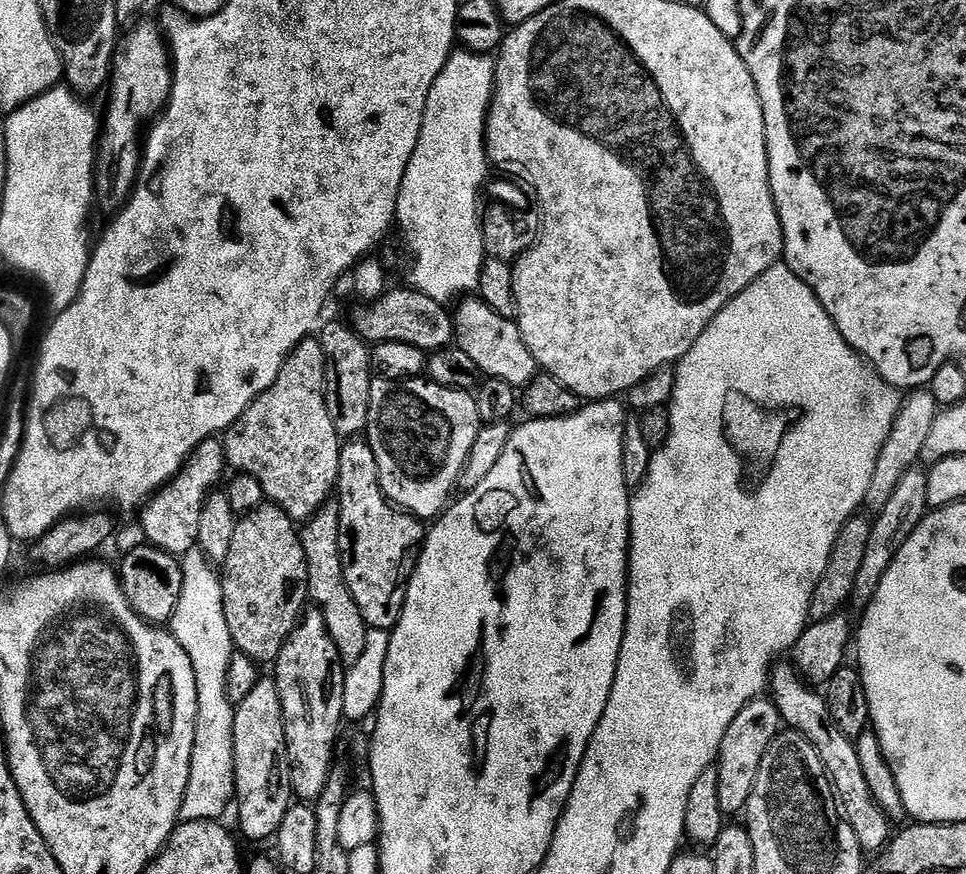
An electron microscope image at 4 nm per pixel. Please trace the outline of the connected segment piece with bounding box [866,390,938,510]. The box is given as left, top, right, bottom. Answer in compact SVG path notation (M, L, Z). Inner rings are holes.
M912 390L908 397L899 401L896 417L889 430L888 436L881 446L878 460L874 462L874 474L870 478L870 486L866 493L867 507L878 510L888 500L898 484L898 478L906 470L917 463L916 458L920 458L926 444L926 437L930 434L930 426L934 426L934 418L938 411L938 405L934 394L930 390Z

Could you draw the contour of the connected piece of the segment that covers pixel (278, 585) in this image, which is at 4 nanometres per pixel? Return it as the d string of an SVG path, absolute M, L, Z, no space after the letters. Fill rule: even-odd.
M262 502L253 512L245 512L237 519L230 554L226 554L226 562L222 566L222 587L224 618L235 651L255 662L275 661L285 640L301 619L309 599L301 533L278 505Z

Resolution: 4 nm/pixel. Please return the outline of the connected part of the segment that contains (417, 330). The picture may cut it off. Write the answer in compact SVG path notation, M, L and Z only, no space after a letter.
M405 286L394 292L385 291L378 299L360 307L364 308L353 314L350 324L360 339L369 345L402 342L420 348L425 354L431 354L449 347L455 341L456 326L453 313L445 305L422 294L416 288Z

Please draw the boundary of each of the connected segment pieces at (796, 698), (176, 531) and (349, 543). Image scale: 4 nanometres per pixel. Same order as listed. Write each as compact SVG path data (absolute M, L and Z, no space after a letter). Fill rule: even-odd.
M791 662L780 663L773 663L766 688L769 693L772 691L770 699L780 712L781 721L789 729L801 732L814 746L824 772L828 775L828 781L832 784L836 807L854 830L861 849L865 853L879 853L893 835L894 828L882 806L878 806L874 794L870 794L870 786L866 786L866 774L862 774L862 765L858 762L858 750L853 737L846 735L834 722L827 699L821 693L819 696L816 692L808 692L809 685L797 672L796 665Z
M219 439L204 440L188 455L188 461L172 483L164 485L147 504L143 505L138 523L145 530L146 541L151 547L160 550L163 544L169 544L168 552L175 558L183 557L186 548L196 544L198 538L198 518L204 509L204 503L212 495L220 479L225 479L226 461L224 445Z
M364 438L341 443L334 492L340 508L337 550L345 586L368 628L391 630L400 617L408 578L424 543L425 521L401 511L384 496L379 484L379 464Z

